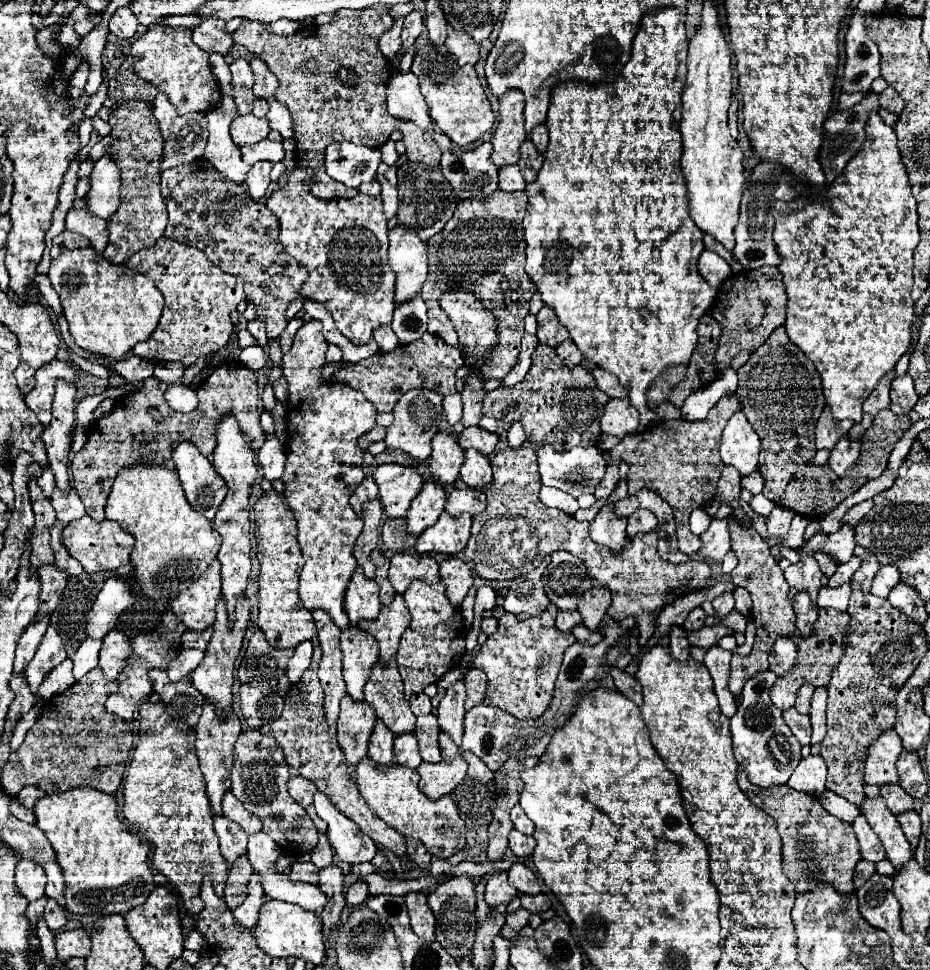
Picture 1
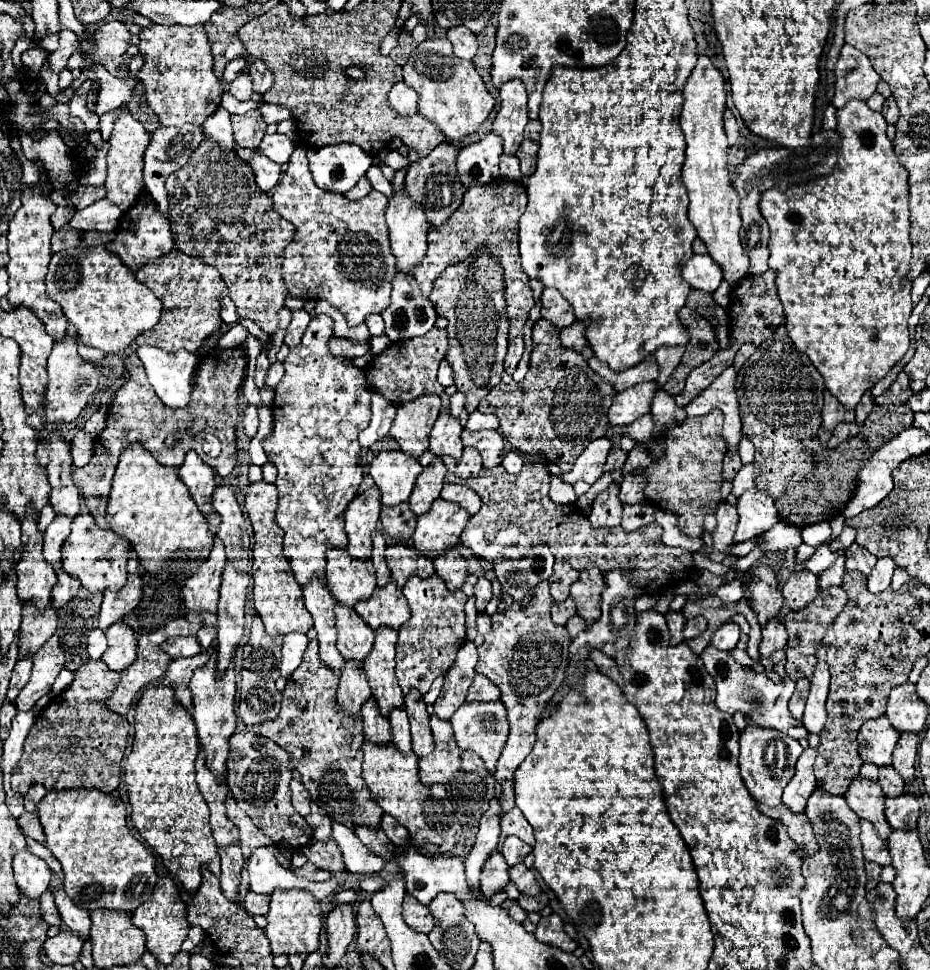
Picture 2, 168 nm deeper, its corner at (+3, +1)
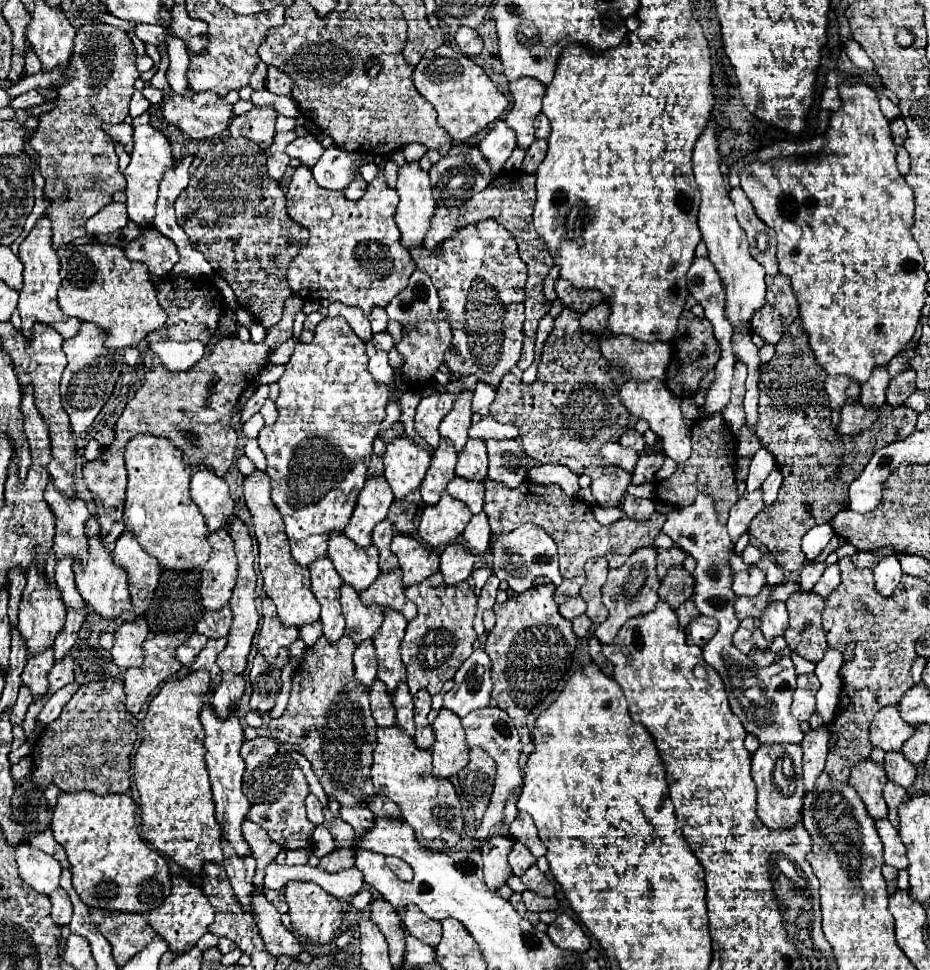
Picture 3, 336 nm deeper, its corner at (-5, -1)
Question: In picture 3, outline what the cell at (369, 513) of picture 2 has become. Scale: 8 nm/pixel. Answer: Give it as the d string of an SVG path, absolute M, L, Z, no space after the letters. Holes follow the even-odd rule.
M382 475L368 479L358 495L356 509L344 529L344 535L350 537L358 547L368 549L372 545L372 529L386 519L392 501L392 489L386 485L386 479Z

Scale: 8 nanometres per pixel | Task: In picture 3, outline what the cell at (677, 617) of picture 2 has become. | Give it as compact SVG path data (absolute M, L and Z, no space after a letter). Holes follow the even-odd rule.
M686 601L686 603L682 603L678 609L676 609L676 617L678 617L678 623L680 623L680 627L682 629L686 629L688 625L690 625L690 621L694 619L694 617L698 617L700 613L698 613L698 609L696 609L696 605L692 603L692 601Z

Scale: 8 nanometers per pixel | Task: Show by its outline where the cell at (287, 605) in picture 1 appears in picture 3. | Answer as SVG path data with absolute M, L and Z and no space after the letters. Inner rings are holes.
M254 471L244 479L244 499L252 513L254 533L260 545L260 573L264 579L264 591L274 601L278 609L278 617L284 625L302 627L308 623L316 623L320 619L320 605L310 591L310 573L296 565L290 557L288 537L284 533L284 521L280 517L278 507L270 499L270 477L262 471Z

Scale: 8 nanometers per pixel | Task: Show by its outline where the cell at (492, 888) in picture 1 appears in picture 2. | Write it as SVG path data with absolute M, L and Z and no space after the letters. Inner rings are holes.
M498 849L490 853L490 859L486 861L486 867L482 867L482 877L480 877L480 891L486 897L492 897L494 893L502 891L504 885L510 881L508 877L508 865Z

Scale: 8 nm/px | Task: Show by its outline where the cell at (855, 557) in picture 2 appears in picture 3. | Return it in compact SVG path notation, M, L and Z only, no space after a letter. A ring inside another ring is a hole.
M856 551L856 553L852 555L852 561L854 561L856 567L870 567L870 569L874 569L874 565L878 565L880 559L882 559L880 553L864 553L864 551Z

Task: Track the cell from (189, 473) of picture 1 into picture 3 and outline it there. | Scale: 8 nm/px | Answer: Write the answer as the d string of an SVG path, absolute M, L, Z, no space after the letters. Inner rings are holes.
M200 469L192 475L190 495L206 517L210 531L222 529L234 513L234 501L230 499L226 481L214 475L210 469Z

